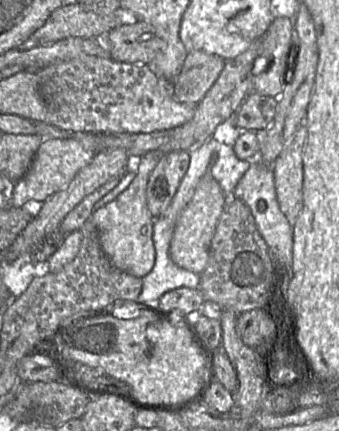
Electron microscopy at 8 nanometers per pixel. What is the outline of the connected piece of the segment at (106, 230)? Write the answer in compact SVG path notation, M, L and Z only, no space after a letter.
M164 153L144 154L134 162L136 176L117 198L96 210L91 215L95 225L101 248L112 265L117 269L143 278L153 268L155 263L155 248L153 244L153 217L148 209L146 187L150 174Z

